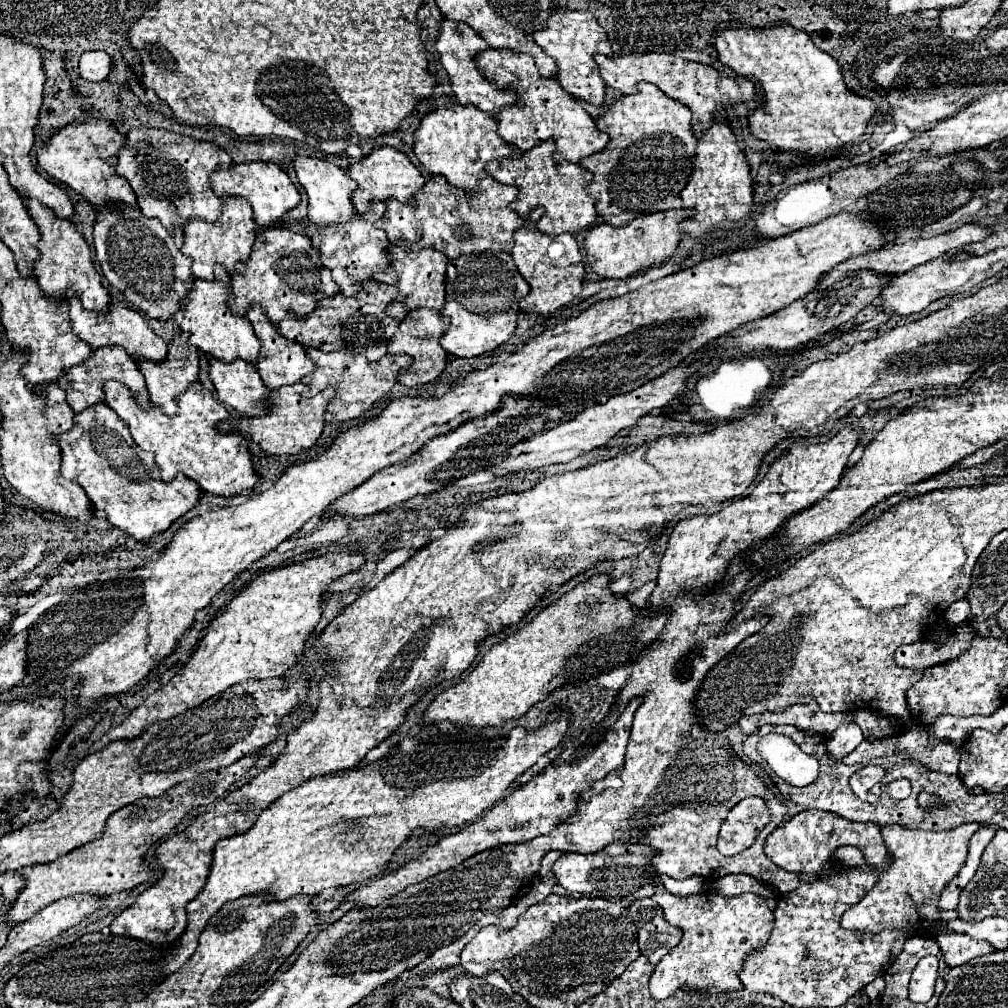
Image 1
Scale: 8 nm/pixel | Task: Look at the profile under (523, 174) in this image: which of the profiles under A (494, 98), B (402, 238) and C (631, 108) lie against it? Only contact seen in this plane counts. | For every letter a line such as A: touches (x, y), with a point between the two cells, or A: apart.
A: apart
B: touches (517, 195)
C: touches (587, 189)

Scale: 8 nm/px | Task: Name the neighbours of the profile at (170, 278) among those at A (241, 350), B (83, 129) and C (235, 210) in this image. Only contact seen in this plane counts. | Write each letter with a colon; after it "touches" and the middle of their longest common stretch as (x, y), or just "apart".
A: touches (184, 298)
B: touches (126, 205)
C: touches (185, 253)

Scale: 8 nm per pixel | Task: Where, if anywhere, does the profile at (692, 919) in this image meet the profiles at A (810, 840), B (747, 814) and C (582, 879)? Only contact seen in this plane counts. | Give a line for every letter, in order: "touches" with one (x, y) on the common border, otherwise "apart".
A: touches (756, 949)
B: apart
C: touches (654, 887)

